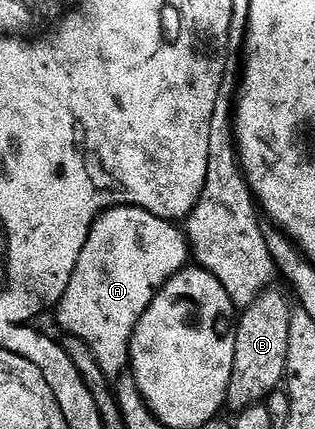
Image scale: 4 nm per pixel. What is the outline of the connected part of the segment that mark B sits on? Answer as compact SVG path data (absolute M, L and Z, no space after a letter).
M276 287L261 290L235 324L234 371L231 372L227 406L239 413L275 392L285 380L293 306Z

